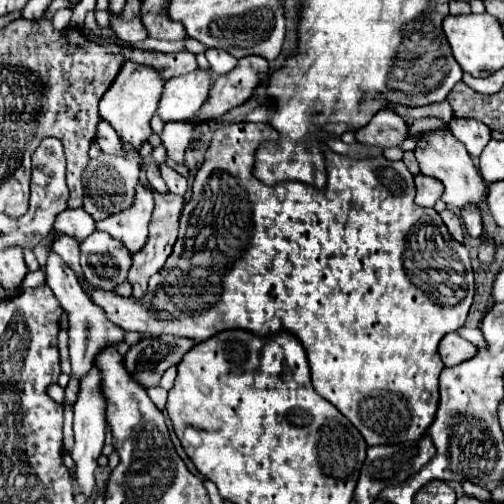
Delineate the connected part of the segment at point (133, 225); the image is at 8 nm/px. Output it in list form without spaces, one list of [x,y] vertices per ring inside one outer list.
[[[140,175],[134,205],[126,213],[118,213],[114,217],[108,217],[96,223],[96,229],[108,231],[112,237],[122,241],[126,249],[130,249],[130,253],[136,253],[138,249],[142,249],[146,241],[146,233],[148,233],[150,213],[154,209],[152,191],[142,187],[142,183],[146,183],[144,175]]]

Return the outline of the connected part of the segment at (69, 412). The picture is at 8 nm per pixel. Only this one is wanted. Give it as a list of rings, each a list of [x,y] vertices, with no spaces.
[[[64,404],[63,444],[70,451],[74,446],[73,408]]]

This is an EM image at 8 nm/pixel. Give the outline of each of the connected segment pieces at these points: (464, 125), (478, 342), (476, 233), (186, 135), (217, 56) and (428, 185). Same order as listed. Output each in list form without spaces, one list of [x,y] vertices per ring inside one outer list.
[[[454,117],[450,121],[450,131],[458,141],[462,141],[466,145],[468,153],[474,157],[478,157],[482,153],[482,149],[486,147],[486,143],[492,139],[492,129],[474,119]]]
[[[462,327],[462,329],[458,329],[458,333],[462,335],[462,337],[466,337],[472,345],[476,345],[476,347],[486,347],[486,339],[484,339],[484,335],[482,335],[482,331],[480,329],[468,329],[468,327]]]
[[[466,207],[462,211],[462,221],[464,221],[468,237],[480,237],[482,235],[482,219],[474,207]]]
[[[189,121],[168,122],[159,135],[167,155],[177,164],[183,164],[187,149],[197,125]]]
[[[208,49],[208,51],[206,51],[206,59],[208,59],[208,63],[210,63],[210,69],[212,69],[214,73],[218,73],[218,75],[224,75],[224,73],[232,71],[234,65],[238,63],[236,57],[232,57],[232,55],[226,53],[226,51],[218,51],[218,49],[214,49],[214,51]]]
[[[416,175],[416,203],[420,207],[434,207],[434,203],[440,199],[442,195],[442,183],[434,181],[434,177],[426,177],[426,175]]]

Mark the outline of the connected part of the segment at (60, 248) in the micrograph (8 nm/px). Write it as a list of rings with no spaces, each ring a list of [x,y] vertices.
[[[58,235],[54,241],[54,251],[64,259],[64,263],[68,267],[72,267],[72,271],[76,271],[76,275],[82,275],[80,269],[80,249],[78,249],[78,241],[74,241],[74,237],[66,237],[66,235]]]

